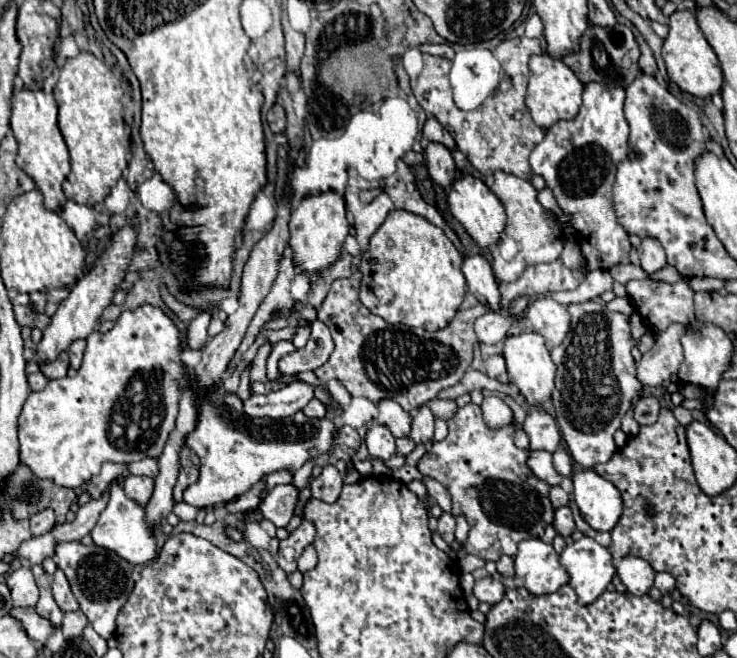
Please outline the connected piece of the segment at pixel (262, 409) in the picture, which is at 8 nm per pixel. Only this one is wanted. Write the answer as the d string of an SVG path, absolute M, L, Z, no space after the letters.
M293 381L279 391L271 391L269 395L251 395L251 399L243 401L245 413L249 417L289 417L301 411L313 397L313 385L303 381Z

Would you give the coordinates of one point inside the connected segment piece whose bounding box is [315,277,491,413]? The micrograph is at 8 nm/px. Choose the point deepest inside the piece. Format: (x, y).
(373, 359)

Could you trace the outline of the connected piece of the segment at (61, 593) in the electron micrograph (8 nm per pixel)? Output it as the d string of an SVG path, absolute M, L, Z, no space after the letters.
M61 569L55 571L55 579L53 579L53 585L51 587L53 587L53 597L55 597L55 601L57 601L57 605L59 605L59 609L63 613L69 613L69 611L77 611L79 609L79 603L75 601L73 593L69 589L67 577L65 577L65 573Z

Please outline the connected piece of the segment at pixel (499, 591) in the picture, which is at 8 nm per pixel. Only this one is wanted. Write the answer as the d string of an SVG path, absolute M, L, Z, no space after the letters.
M487 575L487 577L483 577L483 579L477 579L477 581L475 581L475 587L473 587L473 595L475 595L479 601L485 601L485 603L489 603L489 605L501 601L503 593L505 593L503 583L497 581L497 579L493 579L491 575Z

